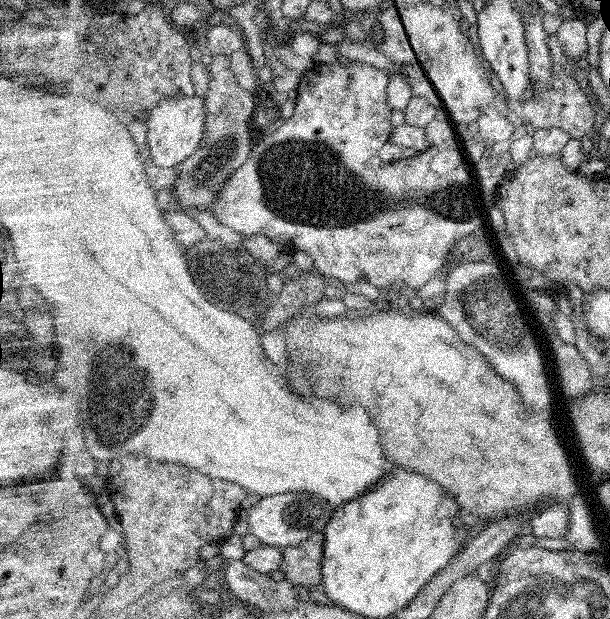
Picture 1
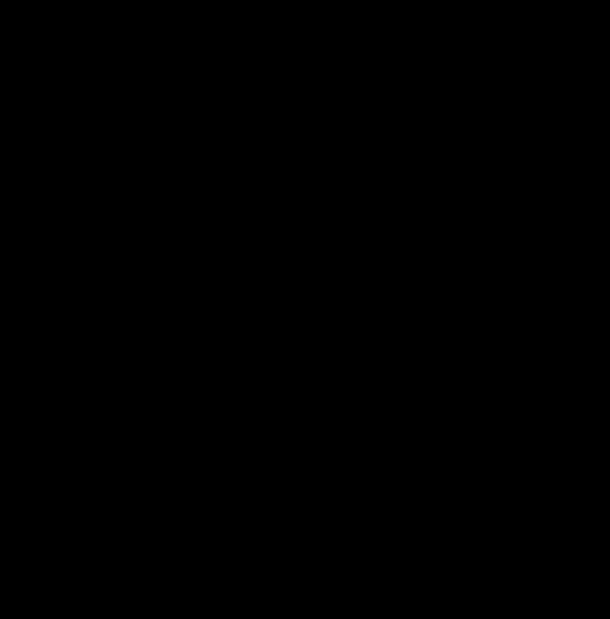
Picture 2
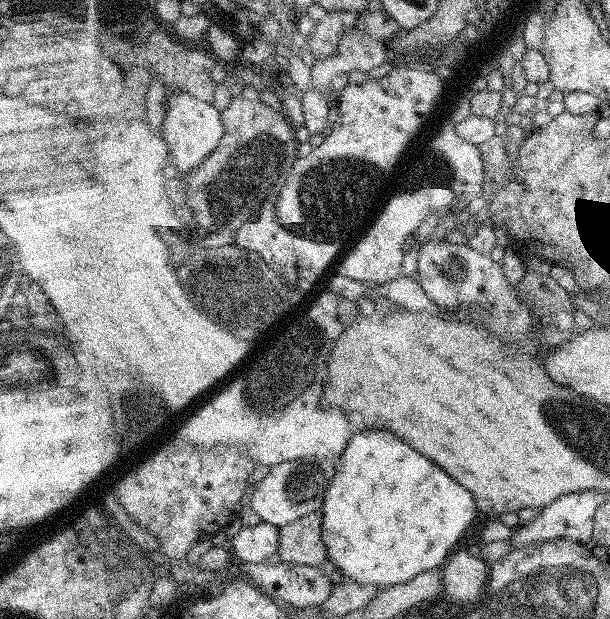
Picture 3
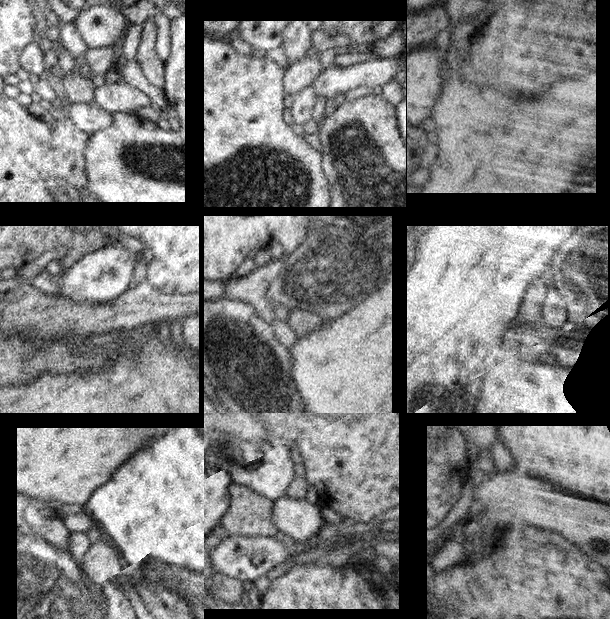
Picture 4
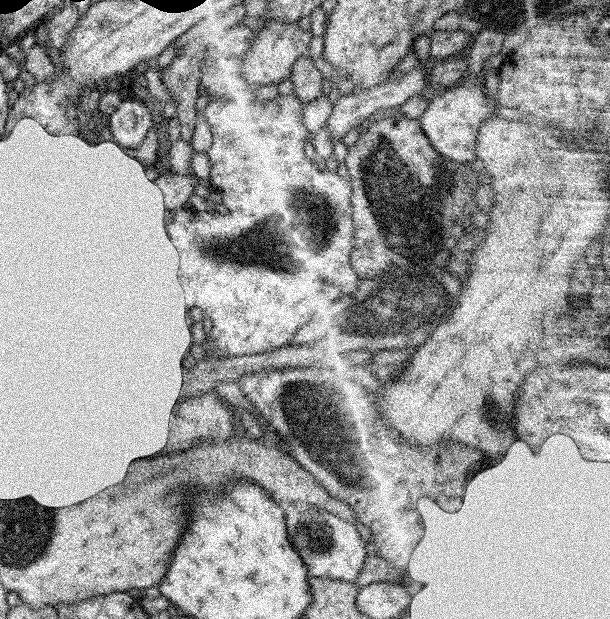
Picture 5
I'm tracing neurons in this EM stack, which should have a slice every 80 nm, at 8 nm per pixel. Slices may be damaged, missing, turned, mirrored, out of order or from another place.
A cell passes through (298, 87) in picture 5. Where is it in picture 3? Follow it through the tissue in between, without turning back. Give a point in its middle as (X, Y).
(323, 43)

